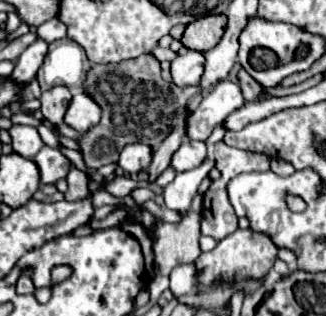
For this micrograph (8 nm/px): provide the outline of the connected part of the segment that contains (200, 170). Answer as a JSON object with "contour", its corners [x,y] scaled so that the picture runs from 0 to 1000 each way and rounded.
{"contour":[[[629,503],[604,535],[567,541],[567,547],[543,547],[543,560],[506,592],[506,655],[531,661],[555,680],[555,693],[574,680],[592,623],[604,617],[604,598],[617,585],[617,573],[641,554],[641,541],[660,528],[653,503]]]}

